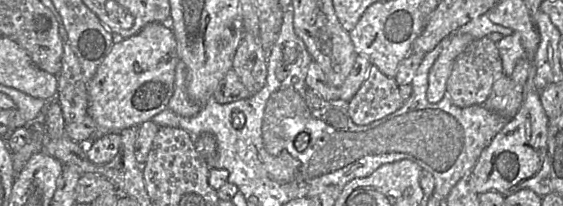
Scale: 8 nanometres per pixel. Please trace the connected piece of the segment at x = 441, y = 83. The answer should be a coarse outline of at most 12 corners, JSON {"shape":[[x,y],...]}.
{"shape":[[450,36],[429,72],[427,99],[444,98],[455,59],[475,39]]}

